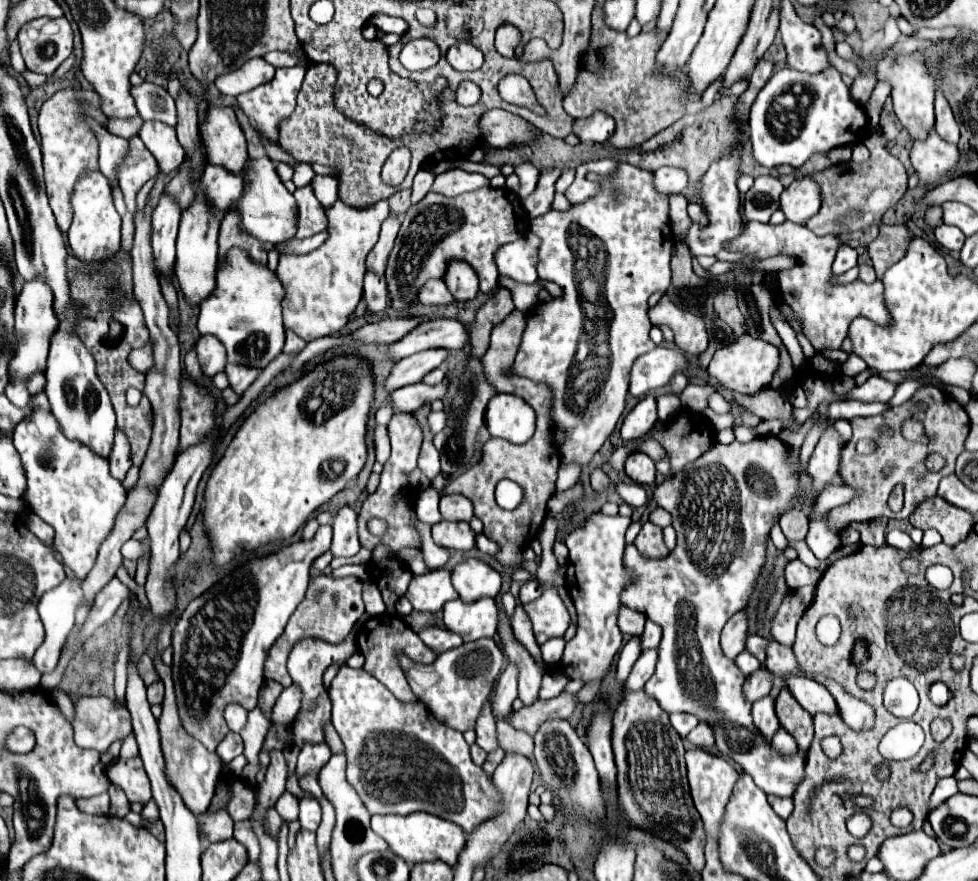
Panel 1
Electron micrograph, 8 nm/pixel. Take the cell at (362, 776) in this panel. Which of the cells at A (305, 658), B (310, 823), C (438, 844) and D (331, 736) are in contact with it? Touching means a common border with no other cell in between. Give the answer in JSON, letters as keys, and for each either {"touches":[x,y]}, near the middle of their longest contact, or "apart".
{"A":{"touches":[331,706]},"B":"apart","C":{"touches":[428,813]},"D":{"touches":[340,737]}}

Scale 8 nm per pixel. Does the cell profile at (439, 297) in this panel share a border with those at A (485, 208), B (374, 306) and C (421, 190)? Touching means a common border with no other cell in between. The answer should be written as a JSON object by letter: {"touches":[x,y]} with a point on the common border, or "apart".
{"A":{"touches":[424,284]},"B":"apart","C":"apart"}

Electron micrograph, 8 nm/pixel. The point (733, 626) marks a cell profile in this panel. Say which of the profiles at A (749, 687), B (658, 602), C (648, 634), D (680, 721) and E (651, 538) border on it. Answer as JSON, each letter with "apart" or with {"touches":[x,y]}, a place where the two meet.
{"A":"apart","B":{"touches":[720,634]},"C":"apart","D":"apart","E":"apart"}

